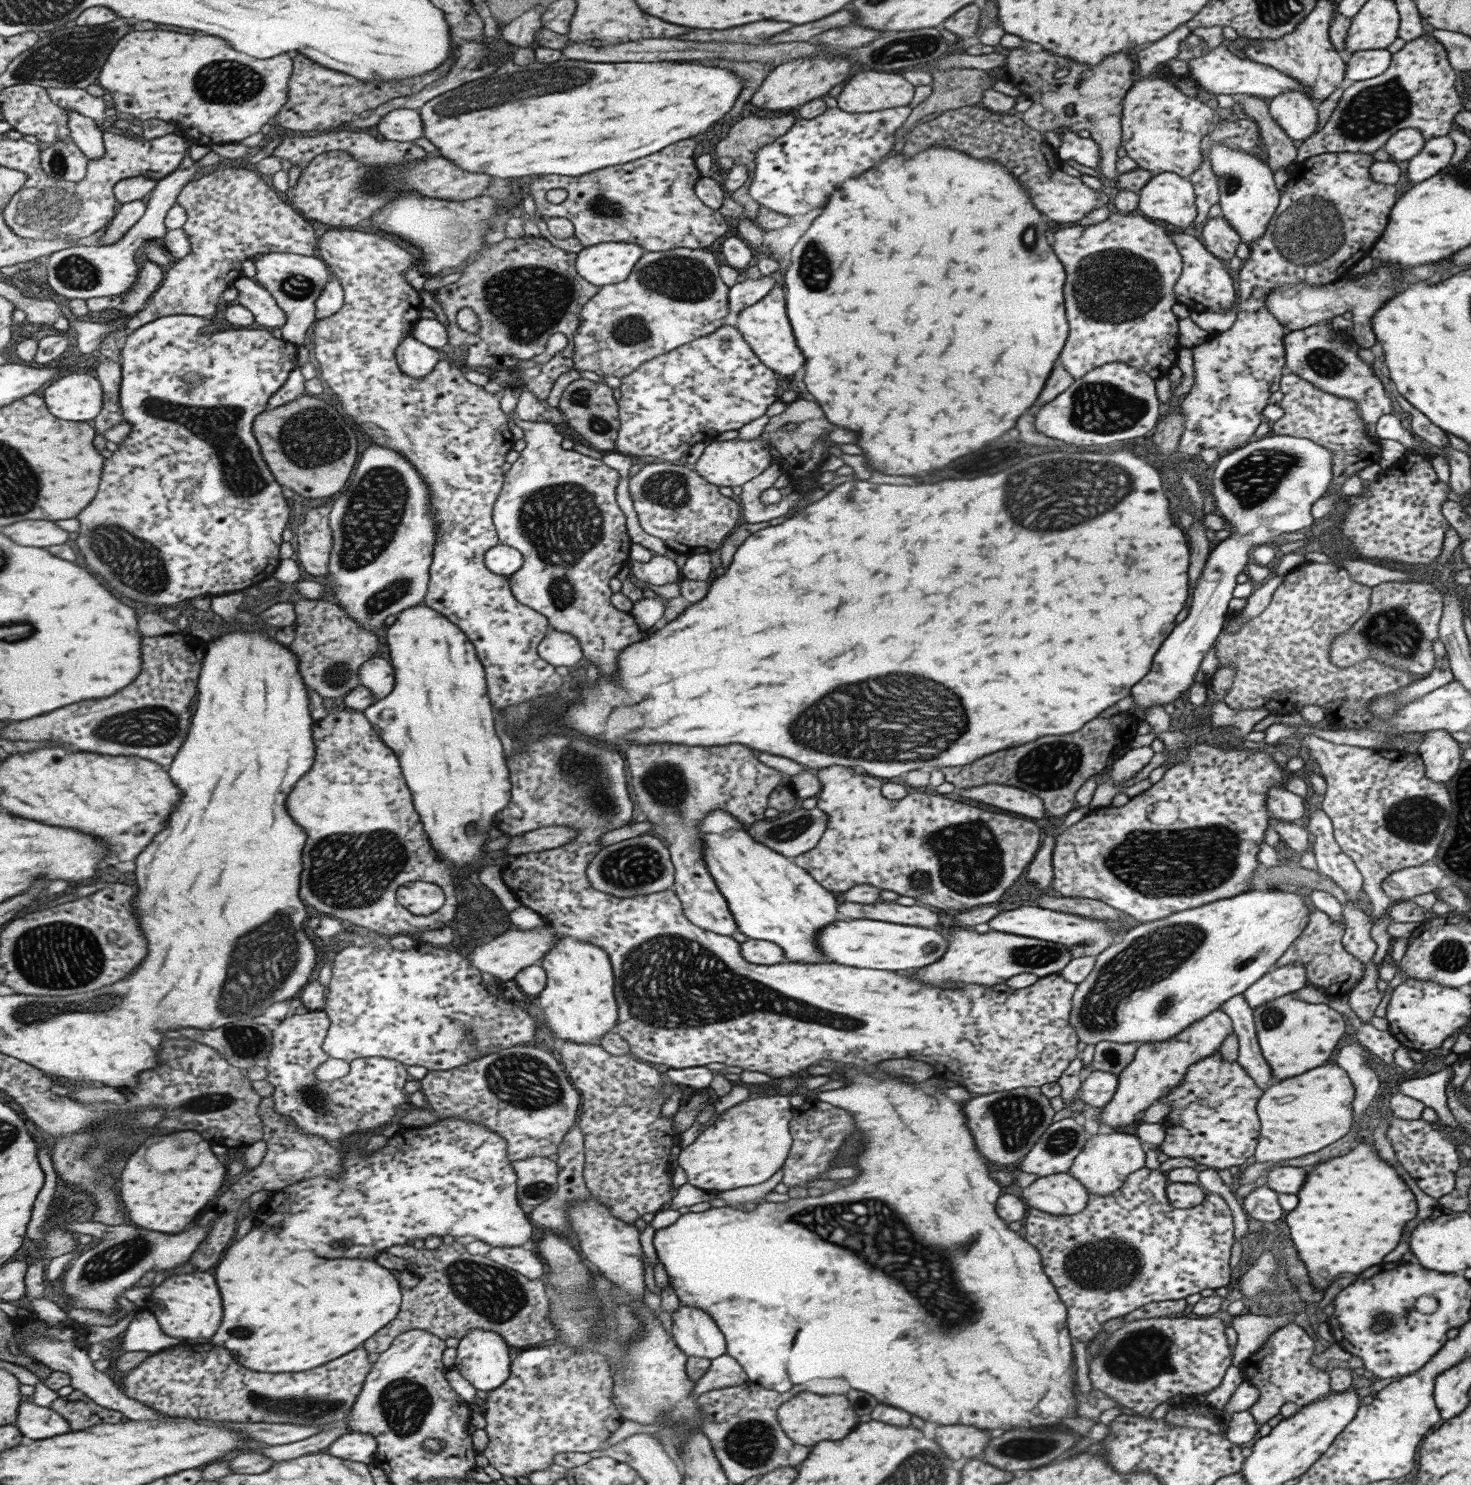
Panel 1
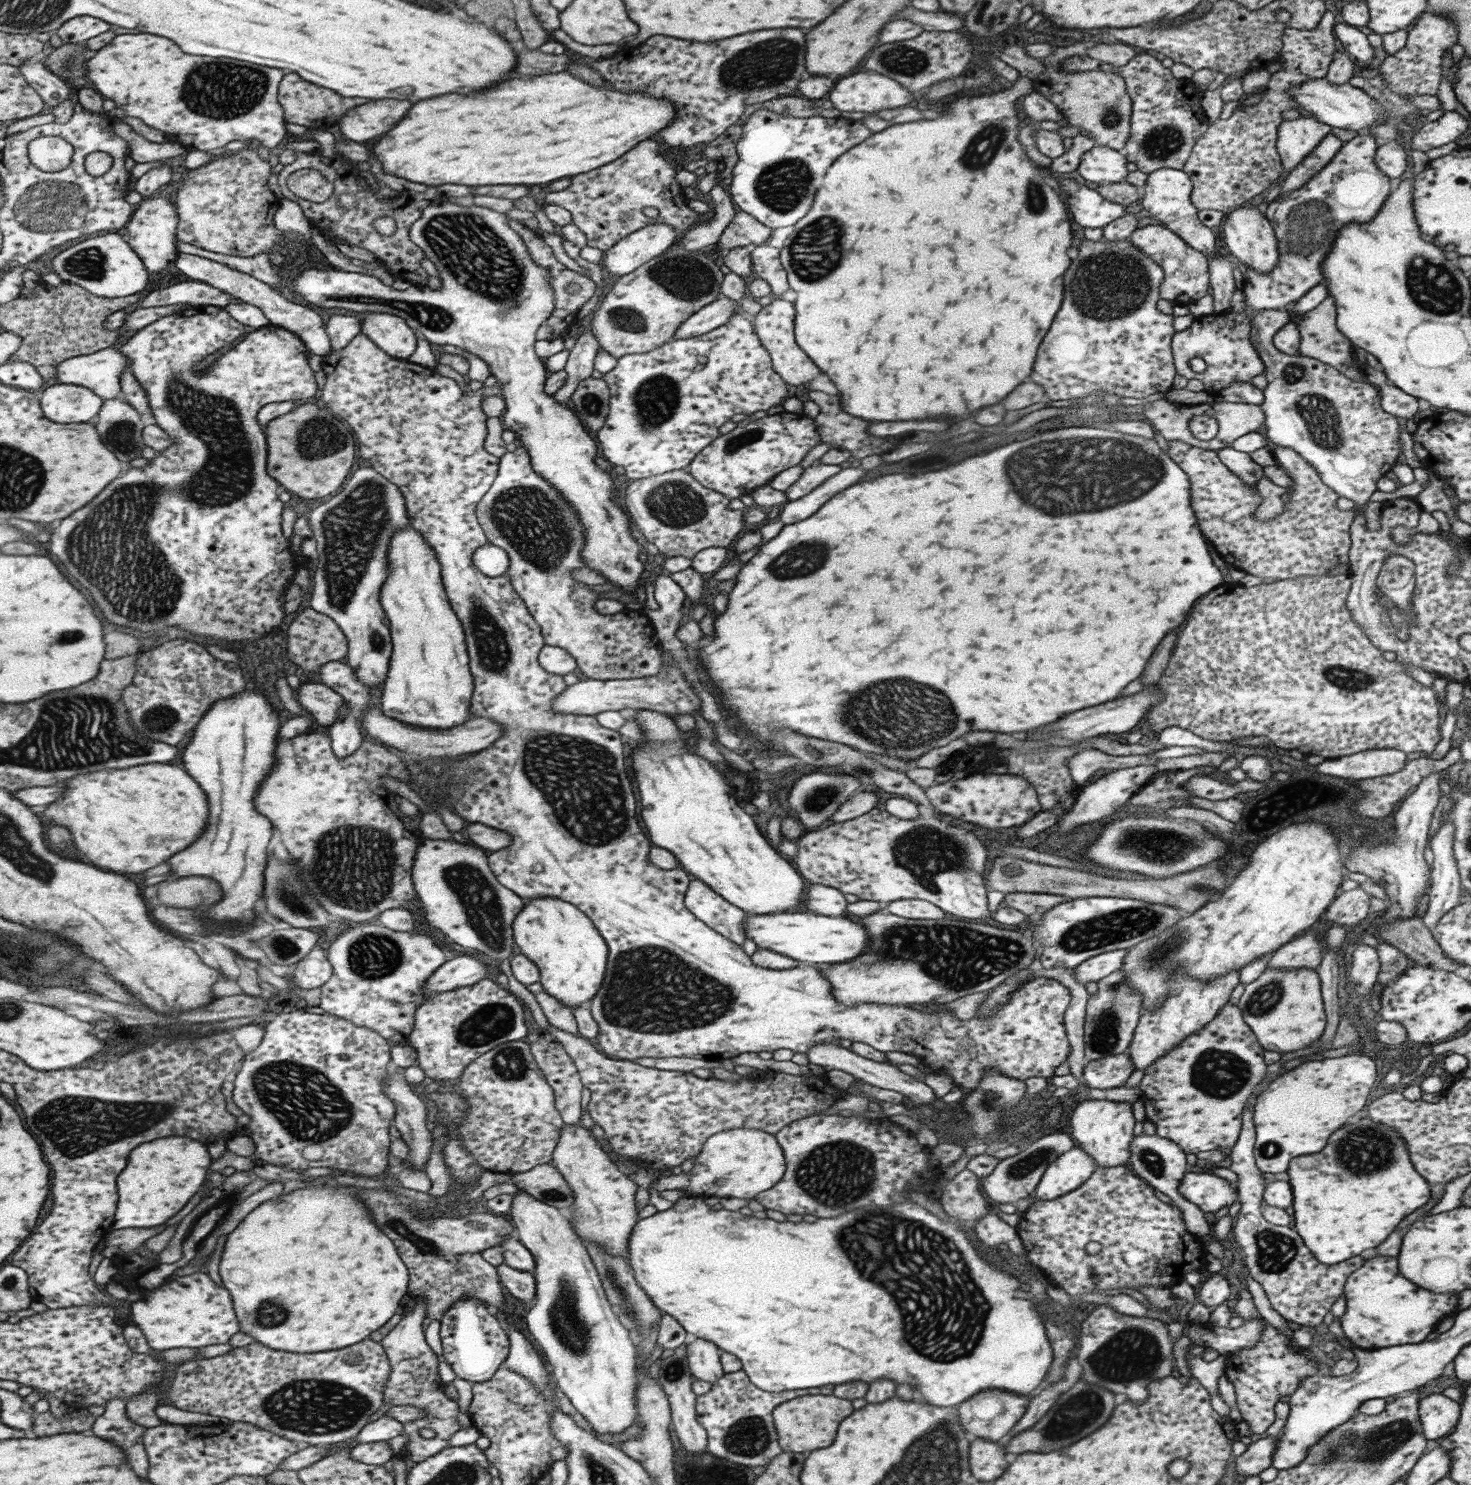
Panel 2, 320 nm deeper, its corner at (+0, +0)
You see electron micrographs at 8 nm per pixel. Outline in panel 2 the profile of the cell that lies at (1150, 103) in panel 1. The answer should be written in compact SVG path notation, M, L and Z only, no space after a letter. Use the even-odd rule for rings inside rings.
M1140 53L1138 55L1135 55L1131 60L1127 61L1127 64L1124 64L1123 66L1107 65L1102 66L1102 68L1110 72L1115 71L1122 76L1125 83L1126 92L1132 102L1129 134L1122 150L1126 162L1133 162L1133 164L1137 166L1137 170L1146 174L1149 172L1153 172L1158 168L1182 169L1184 167L1185 161L1187 160L1187 157L1190 155L1191 149L1193 148L1195 141L1199 138L1199 136L1201 136L1201 134L1203 134L1203 132L1205 132L1205 129L1210 124L1209 119L1203 114L1203 110L1201 110L1201 107L1199 106L1199 101L1203 89L1195 85L1195 83L1191 79L1174 78L1171 75L1171 71L1169 71L1169 68L1163 67L1159 60L1155 59L1155 57L1153 57L1152 55L1148 55L1147 53Z

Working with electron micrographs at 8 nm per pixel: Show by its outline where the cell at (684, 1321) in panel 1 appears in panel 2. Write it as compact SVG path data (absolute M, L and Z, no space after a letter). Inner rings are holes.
M692 1338L686 1346L687 1364L696 1380L715 1382L724 1375L719 1355L722 1349L702 1338Z

